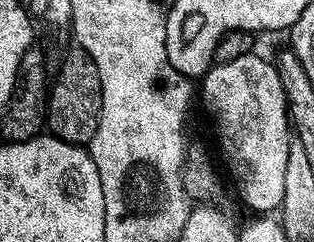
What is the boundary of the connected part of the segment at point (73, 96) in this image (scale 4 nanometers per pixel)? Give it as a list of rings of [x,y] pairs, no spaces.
[[[71,46],[71,51],[62,59],[58,67],[58,76],[53,76],[52,86],[48,91],[48,106],[45,122],[49,134],[57,139],[79,145],[89,144],[90,138],[96,133],[96,125],[102,112],[102,82],[96,69],[96,61],[81,47]]]

